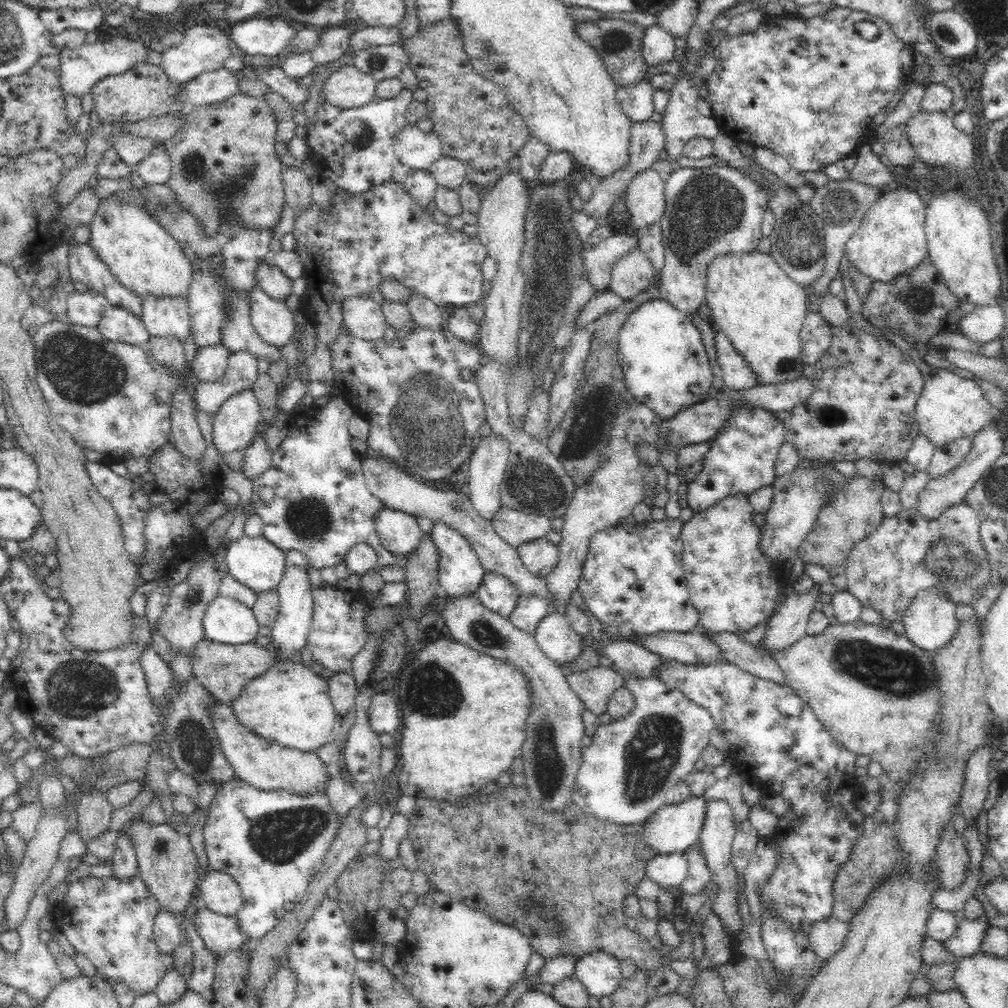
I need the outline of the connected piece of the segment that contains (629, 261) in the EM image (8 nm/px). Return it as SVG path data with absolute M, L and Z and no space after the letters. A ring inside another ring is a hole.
M633 248L614 265L609 290L629 300L647 288L654 275L651 260L640 249Z

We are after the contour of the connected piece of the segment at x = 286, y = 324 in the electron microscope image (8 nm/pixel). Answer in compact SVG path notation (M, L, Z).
M257 286L250 290L249 310L254 330L268 344L282 348L294 342L294 314L285 301L272 298Z

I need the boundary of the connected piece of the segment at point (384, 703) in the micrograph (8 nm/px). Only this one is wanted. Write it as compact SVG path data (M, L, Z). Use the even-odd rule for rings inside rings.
M384 691L374 694L367 712L369 725L376 734L390 734L393 737L402 726L401 710Z

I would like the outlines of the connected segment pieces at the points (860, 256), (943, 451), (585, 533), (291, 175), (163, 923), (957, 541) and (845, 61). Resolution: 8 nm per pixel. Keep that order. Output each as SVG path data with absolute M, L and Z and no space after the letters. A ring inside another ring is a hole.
M898 186L897 190L889 188L882 191L881 195L872 203L868 212L863 216L858 230L849 236L844 250L848 260L854 268L866 276L880 282L890 282L903 272L920 265L928 258L927 238L925 235L926 206L918 193L912 192L906 186Z
M960 437L944 446L937 446L927 468L928 478L935 479L958 466L970 452L974 437Z
M630 392L624 400L618 402L616 424L612 426L610 444L602 454L602 462L592 472L592 478L576 488L567 512L562 517L564 525L560 532L563 540L557 545L558 563L554 571L545 577L546 587L550 591L551 610L566 612L572 593L577 591L582 579L582 564L586 561L591 539L597 532L626 520L643 500L646 490L652 490L655 495L665 490L668 471L659 462L653 466L643 461L637 451L639 442L648 442L658 448L657 430L661 422L662 419L653 410L639 403Z
M284 167L282 177L286 205L290 206L295 214L310 208L313 202L311 179L303 170Z
M164 907L154 916L153 937L162 954L171 954L184 940L178 918Z
M966 501L949 507L939 518L936 518L935 520L930 520L922 516L922 514L918 514L916 508L912 508L910 510L903 509L894 517L884 517L881 526L876 531L872 532L872 534L870 534L870 536L868 536L865 540L862 540L852 550L852 552L850 552L850 556L848 556L848 560L845 562L847 591L854 594L854 596L858 598L858 601L862 603L862 606L874 608L874 610L877 610L882 615L882 618L890 620L891 622L894 622L894 620L903 620L902 612L909 607L910 601L914 598L914 596L918 595L918 592L922 592L922 590L928 590L930 588L942 590L945 595L948 595L948 597L954 601L954 605L956 606L961 603L971 606L971 600L974 598L974 595L976 595L976 592L978 592L982 586L990 586L991 569L989 568L989 564L983 562L988 555L986 555L986 551L984 551L984 547L982 547L982 543L980 543L981 526L982 523L978 519L977 513L974 511L974 508L971 508L970 505L966 503Z
M835 7L819 16L813 16L809 19L802 18L798 14L768 15L759 24L760 28L754 32L740 34L740 36L724 36L720 38L718 46L714 46L711 51L716 58L716 67L709 76L709 103L712 106L712 117L717 121L722 132L732 137L734 140L751 143L753 146L761 146L782 155L789 162L790 167L794 168L800 175L802 172L824 171L828 166L835 164L838 160L846 158L849 155L856 154L857 150L869 142L869 136L875 126L874 116L884 109L893 99L894 94L910 80L913 72L914 50L911 45L904 43L892 32L887 21L872 16L864 11L852 10L850 8ZM860 20L868 20L876 24L880 33L873 40L864 40L856 31L854 24ZM798 40L806 40L806 46L800 46Z

